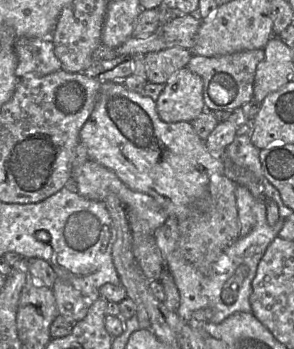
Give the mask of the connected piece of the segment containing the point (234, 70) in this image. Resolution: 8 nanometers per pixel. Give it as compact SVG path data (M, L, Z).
M263 49L240 51L216 57L192 55L187 68L202 78L205 109L231 111L251 101L256 67L264 59L264 55Z

